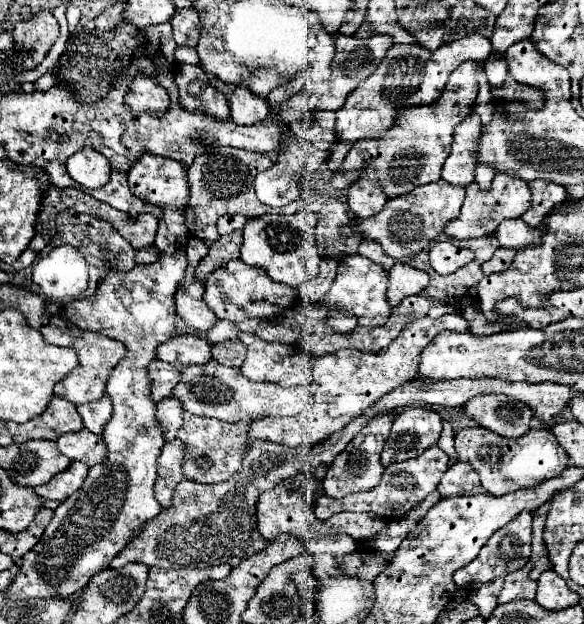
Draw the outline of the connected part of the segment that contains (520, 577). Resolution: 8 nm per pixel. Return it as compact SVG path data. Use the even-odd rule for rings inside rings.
M532 562L522 566L516 574L508 574L504 580L504 588L498 594L498 604L506 604L518 598L534 600L536 598L536 582L530 580L530 570L534 568Z

